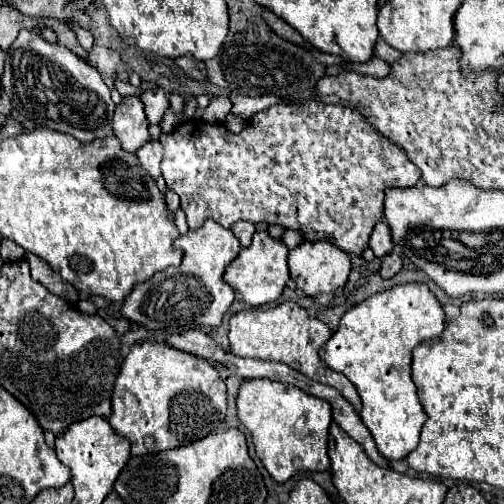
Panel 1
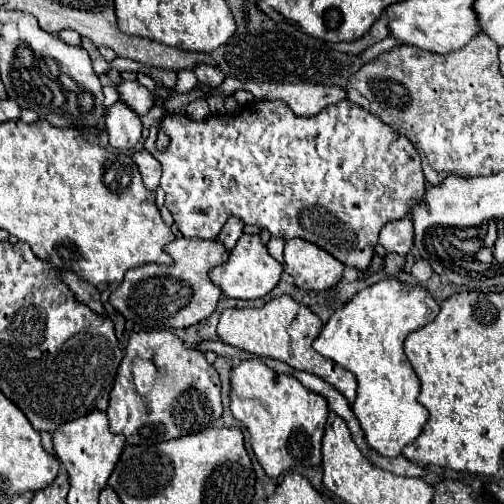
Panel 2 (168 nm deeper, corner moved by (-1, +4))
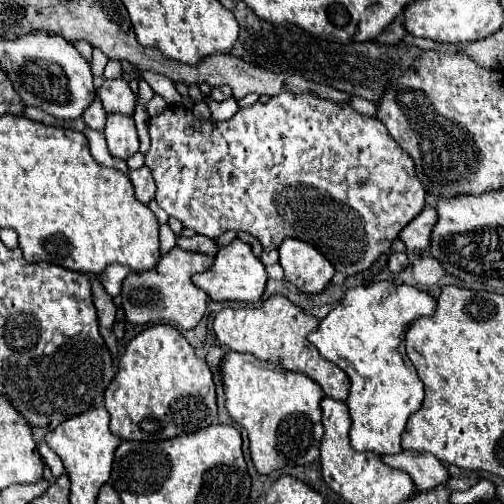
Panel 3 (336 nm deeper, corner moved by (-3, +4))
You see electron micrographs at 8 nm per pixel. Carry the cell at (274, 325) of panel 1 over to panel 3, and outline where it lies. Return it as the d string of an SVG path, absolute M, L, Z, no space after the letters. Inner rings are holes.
M270 296L258 308L222 308L214 318L214 332L226 350L250 352L258 360L274 362L290 372L302 372L314 382L318 382L326 396L344 402L348 398L350 378L336 364L324 360L306 338L312 330L318 328L318 324L320 322L316 320L316 316L304 312L288 298Z

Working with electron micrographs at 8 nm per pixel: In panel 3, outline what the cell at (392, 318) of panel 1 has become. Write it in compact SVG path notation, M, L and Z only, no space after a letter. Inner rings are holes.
M378 282L372 286L358 286L350 288L342 302L320 322L318 330L310 332L308 340L318 348L320 356L334 362L350 376L350 396L346 400L352 416L350 428L350 444L358 452L374 452L374 454L398 454L402 452L400 440L406 428L406 422L412 414L416 414L424 400L424 384L416 374L412 362L404 356L402 340L410 324L422 316L432 316L436 310L436 300L406 284L392 284L392 282Z

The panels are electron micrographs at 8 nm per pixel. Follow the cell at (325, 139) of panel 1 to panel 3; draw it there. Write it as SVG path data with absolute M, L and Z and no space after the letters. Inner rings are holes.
M282 92L278 96L272 96L266 104L256 102L250 108L238 110L226 122L216 122L216 124L206 124L206 126L194 118L190 108L168 106L160 116L150 118L148 132L150 132L152 144L150 144L150 150L146 152L146 166L152 170L156 186L158 186L156 202L168 216L178 218L184 224L184 228L190 228L196 234L204 234L210 238L218 238L228 230L250 232L252 236L256 236L262 242L266 252L276 250L284 238L298 238L298 240L312 244L316 250L320 250L330 260L330 264L336 268L336 272L342 272L344 276L352 276L352 274L368 270L382 252L390 252L390 244L398 236L400 228L404 228L424 208L426 190L424 190L420 178L416 176L410 154L406 150L398 148L398 144L394 144L394 138L388 134L386 126L380 120L360 114L354 108L350 108L348 104L322 100L322 98L316 98L310 94Z

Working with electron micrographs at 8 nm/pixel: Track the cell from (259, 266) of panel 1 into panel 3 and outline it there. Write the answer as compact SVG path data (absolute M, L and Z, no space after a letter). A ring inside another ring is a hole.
M236 238L234 242L230 242L228 246L220 248L216 258L214 258L214 266L202 274L194 274L194 284L198 288L202 288L212 300L242 300L242 302L258 302L266 290L266 282L268 282L268 274L266 274L266 266L262 264L260 258L254 256L250 244L242 242L240 238Z

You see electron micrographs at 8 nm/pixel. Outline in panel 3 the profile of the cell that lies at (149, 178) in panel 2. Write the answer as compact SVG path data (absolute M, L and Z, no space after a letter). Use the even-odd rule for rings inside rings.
M142 166L134 172L128 174L132 184L134 184L134 190L136 190L136 198L142 202L142 204L148 204L154 194L156 194L156 182L154 182L154 176L150 174L150 168L148 166Z

